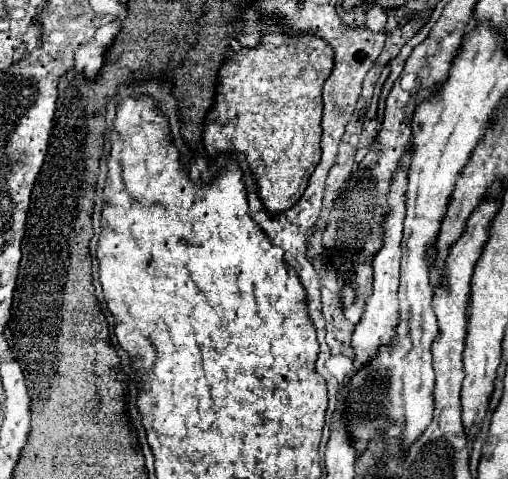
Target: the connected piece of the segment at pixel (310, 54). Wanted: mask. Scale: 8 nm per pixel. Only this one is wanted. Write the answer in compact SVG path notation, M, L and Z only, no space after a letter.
M265 19L265 25L267 33L257 49L241 49L221 67L217 97L205 117L203 145L209 157L215 157L223 151L243 153L255 177L257 195L261 197L265 211L279 215L301 199L311 171L317 167L321 157L321 89L333 69L333 49L325 45L323 39L313 35L283 35L273 19Z

